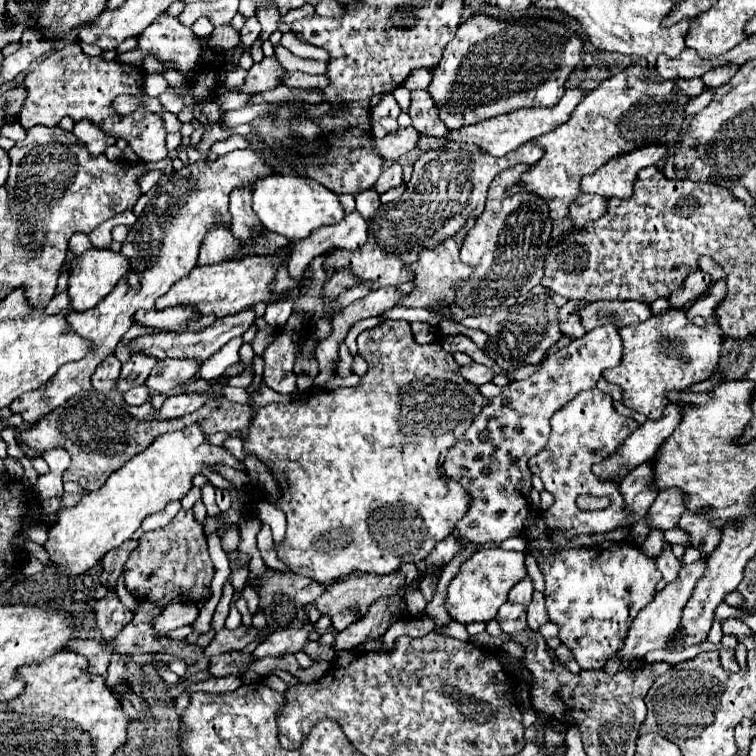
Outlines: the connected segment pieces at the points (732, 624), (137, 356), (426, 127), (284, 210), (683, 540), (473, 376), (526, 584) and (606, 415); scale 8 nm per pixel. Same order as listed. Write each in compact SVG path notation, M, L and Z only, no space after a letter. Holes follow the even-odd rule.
M729 617L729 619L725 619L721 625L723 625L723 633L725 633L725 635L733 635L733 637L737 637L739 641L749 639L749 637L755 637L755 633L753 633L741 619Z
M141 351L139 353L133 353L131 359L121 369L121 377L117 381L117 391L119 393L125 393L131 387L143 385L143 381L149 377L149 373L155 367L155 363L157 363L157 359L141 353Z
M417 89L411 91L411 107L409 107L409 117L413 121L413 127L421 135L435 135L443 137L447 133L445 123L439 119L439 109L435 99L429 95L429 91Z
M269 175L259 179L253 187L253 211L269 231L287 237L291 243L309 237L311 231L323 225L339 223L341 215L345 215L339 197L333 191L299 175Z
M679 527L664 532L665 541L670 544L688 545L689 534Z
M471 363L467 367L461 367L461 375L465 375L465 379L469 379L471 383L477 383L477 385L489 383L493 379L493 371L485 365L479 365L479 363Z
M525 577L521 583L517 583L517 587L513 587L509 591L509 603L521 603L521 605L529 605L531 603L531 595L533 595L533 583L529 581L529 577Z
M589 389L553 415L547 447L529 459L531 473L541 477L555 501L549 509L541 509L533 517L533 523L523 535L529 553L537 559L539 569L545 575L545 605L549 619L561 627L561 643L573 651L575 661L583 669L601 669L601 663L621 647L629 623L637 617L637 611L653 599L655 587L663 577L655 559L647 557L637 545L627 547L627 543L621 543L625 547L617 547L617 551L609 547L609 552L603 552L601 545L571 547L571 541L577 535L609 533L627 519L633 519L619 491L621 477L599 479L591 467L613 457L617 447L637 427L635 419L617 413L611 395ZM577 495L609 497L611 505L601 511L581 511L575 503Z

